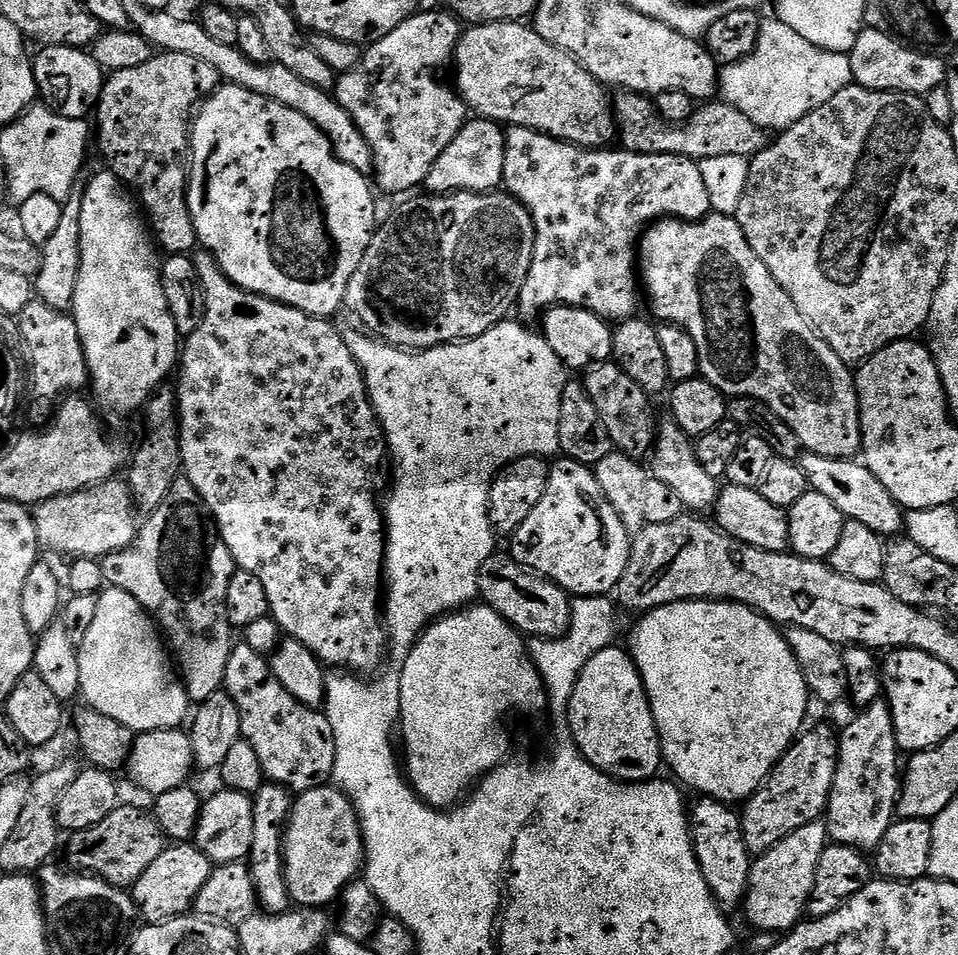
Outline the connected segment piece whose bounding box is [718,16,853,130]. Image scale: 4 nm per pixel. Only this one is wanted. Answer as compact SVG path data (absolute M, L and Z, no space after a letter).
M770 18L761 23L758 42L749 56L720 68L718 92L723 103L742 110L750 122L769 130L783 130L853 83L852 67L850 55L822 50L814 42L806 42L798 30L790 30L786 22Z

